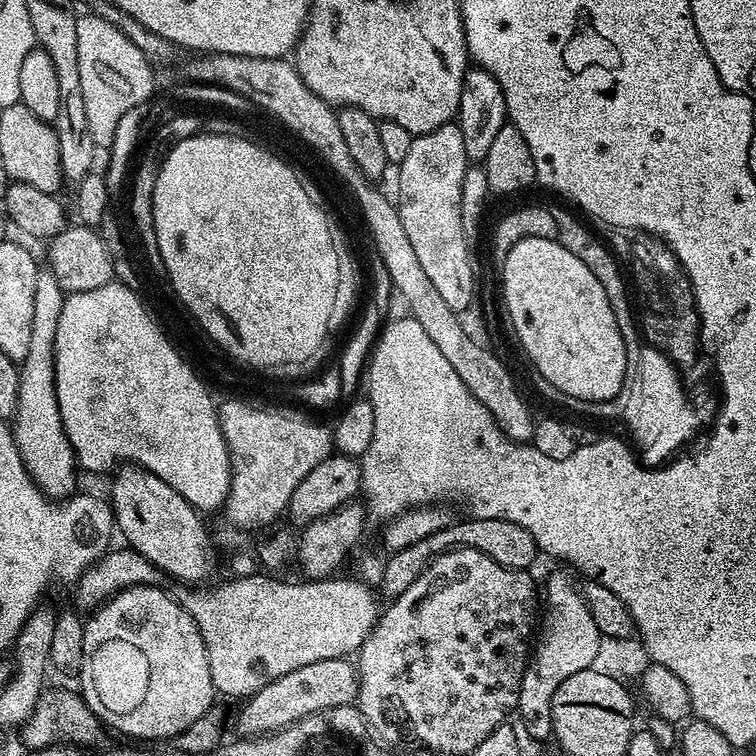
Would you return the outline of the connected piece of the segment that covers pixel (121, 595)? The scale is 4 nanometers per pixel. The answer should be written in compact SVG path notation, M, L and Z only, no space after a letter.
M137 584L135 588L123 588L95 609L89 615L92 617L84 620L84 656L80 659L78 673L81 688L79 691L83 695L84 703L109 729L117 728L124 736L137 736L140 739L137 741L140 742L164 742L178 735L182 730L186 730L186 726L191 726L196 719L202 718L202 714L209 712L214 707L215 700L212 699L217 699L218 696L214 682L210 678L210 662L206 654L206 646L202 642L202 634L198 630L194 618L190 618L190 614L180 605L180 601L175 595L167 596L162 589L163 587L160 586L146 584Z

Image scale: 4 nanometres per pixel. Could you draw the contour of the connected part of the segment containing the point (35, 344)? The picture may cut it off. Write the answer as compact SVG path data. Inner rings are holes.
M41 271L34 282L34 326L30 328L30 350L26 350L26 358L19 365L20 389L14 423L11 425L12 435L16 437L16 445L24 459L26 470L32 475L33 482L44 489L44 494L53 498L67 498L77 491L76 451L70 444L70 438L66 436L56 397L56 335L58 334L58 318L62 318L62 306L65 299L66 293L58 277L53 276L51 271Z

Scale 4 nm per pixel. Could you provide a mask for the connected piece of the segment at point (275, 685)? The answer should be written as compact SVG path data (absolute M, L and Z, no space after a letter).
M330 658L326 662L310 662L310 666L298 666L298 670L290 670L290 674L262 686L262 690L258 690L241 703L244 705L236 712L236 728L240 731L237 733L244 738L263 736L278 732L281 728L288 728L291 724L297 724L299 720L315 712L330 710L334 706L355 705L359 689L360 677L351 659Z

